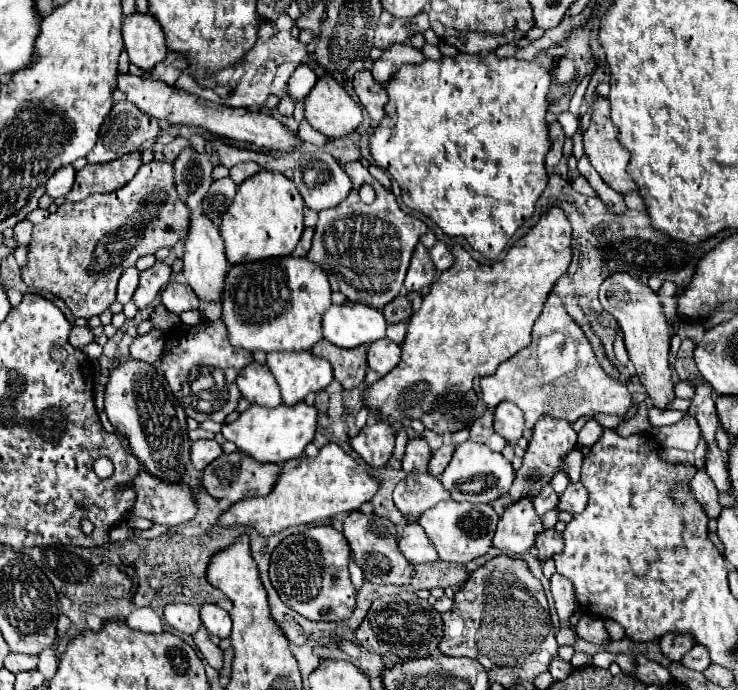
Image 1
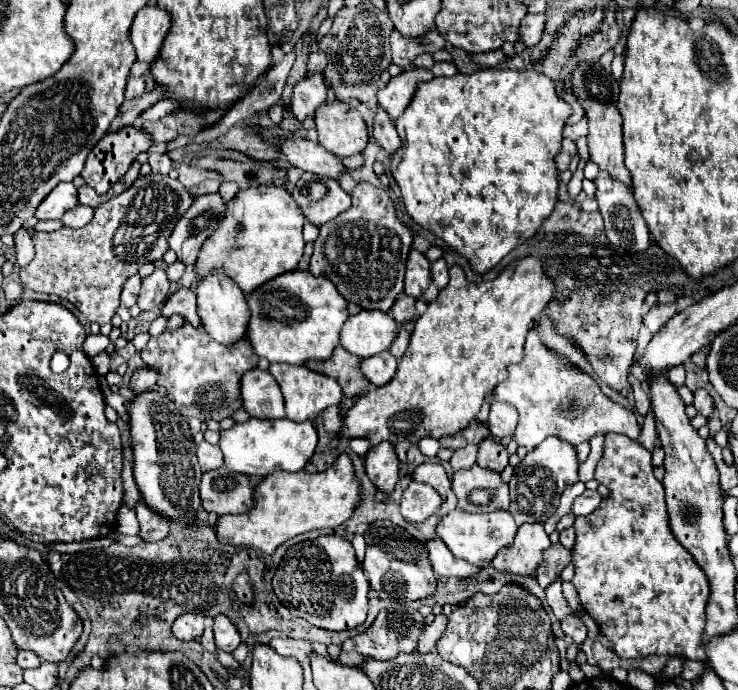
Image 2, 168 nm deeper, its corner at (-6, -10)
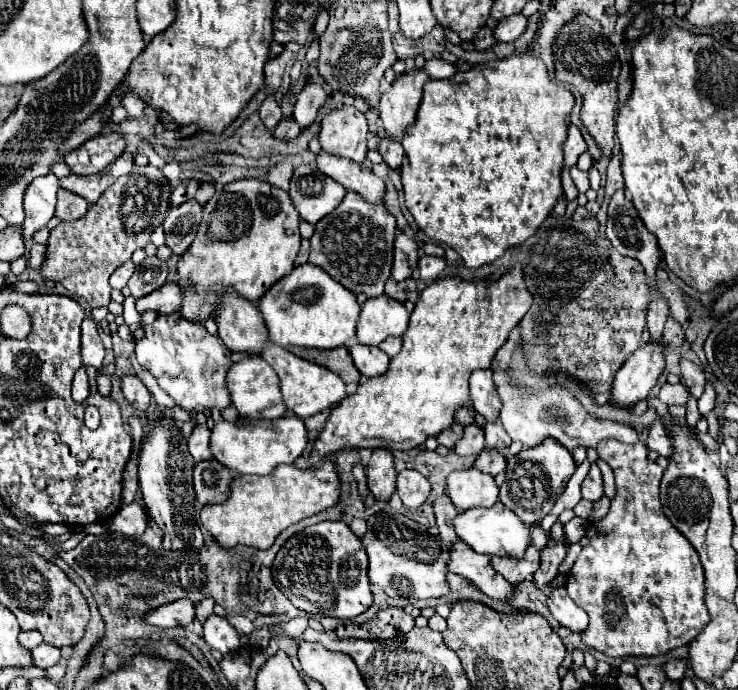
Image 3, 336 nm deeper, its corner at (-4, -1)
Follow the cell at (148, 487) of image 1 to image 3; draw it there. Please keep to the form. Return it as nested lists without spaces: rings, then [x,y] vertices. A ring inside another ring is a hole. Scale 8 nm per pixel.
[[[130,503],[130,505],[122,505],[120,511],[112,519],[108,519],[106,525],[110,527],[110,531],[134,537],[134,535],[142,535],[148,523],[150,523],[150,517],[146,515],[144,505]]]

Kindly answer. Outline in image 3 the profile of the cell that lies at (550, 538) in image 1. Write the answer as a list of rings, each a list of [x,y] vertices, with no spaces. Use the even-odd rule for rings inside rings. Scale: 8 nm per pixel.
[[[550,539],[548,545],[542,549],[542,561],[540,561],[540,569],[534,573],[534,583],[544,589],[556,575],[558,575],[558,567],[562,563],[562,559],[568,553],[568,543],[566,541],[556,541]]]

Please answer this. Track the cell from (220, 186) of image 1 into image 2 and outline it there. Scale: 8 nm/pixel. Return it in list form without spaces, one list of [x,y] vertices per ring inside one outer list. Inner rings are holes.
[[[218,192],[194,200],[194,204],[186,210],[186,216],[182,216],[182,220],[178,220],[174,226],[174,232],[168,240],[168,246],[176,252],[180,262],[194,266],[202,242],[218,228],[222,212],[224,200]]]

